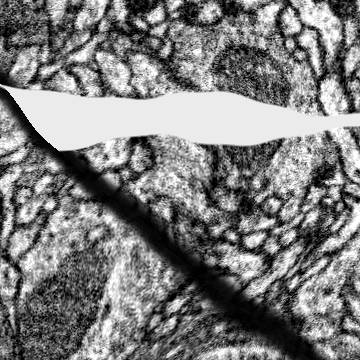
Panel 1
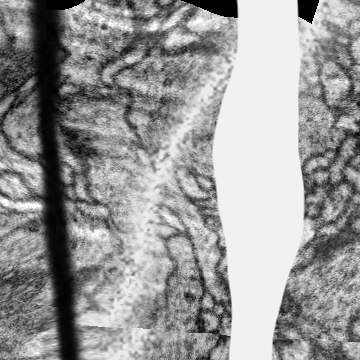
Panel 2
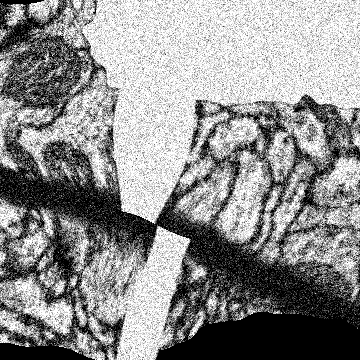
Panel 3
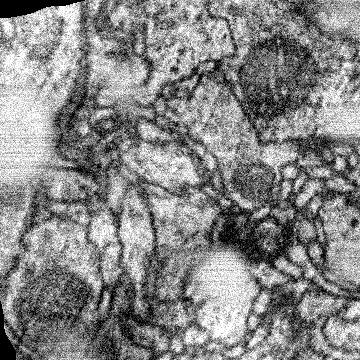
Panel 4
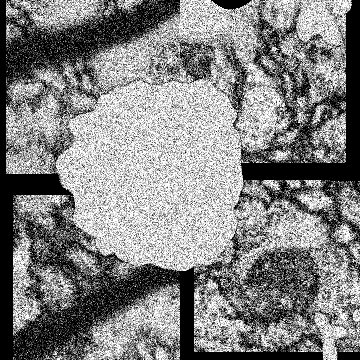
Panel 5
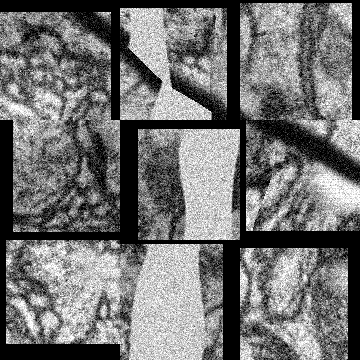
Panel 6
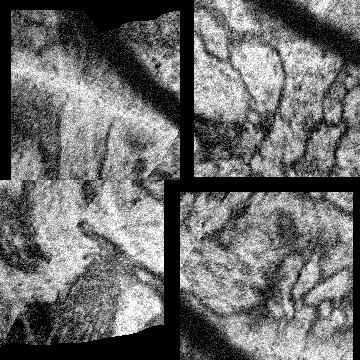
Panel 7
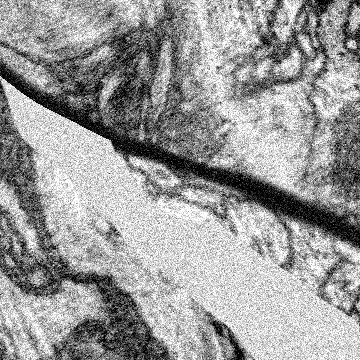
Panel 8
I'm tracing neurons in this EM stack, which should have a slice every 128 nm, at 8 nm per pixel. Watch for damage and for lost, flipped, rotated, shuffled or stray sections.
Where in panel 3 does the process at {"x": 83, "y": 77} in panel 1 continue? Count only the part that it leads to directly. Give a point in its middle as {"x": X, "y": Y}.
{"x": 292, "y": 114}

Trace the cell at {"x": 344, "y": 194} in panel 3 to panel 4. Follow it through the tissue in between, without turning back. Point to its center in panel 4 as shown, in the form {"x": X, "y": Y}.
{"x": 57, "y": 183}

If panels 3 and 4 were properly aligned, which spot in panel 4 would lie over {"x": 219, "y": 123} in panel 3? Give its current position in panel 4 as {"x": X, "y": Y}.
{"x": 163, "y": 142}

